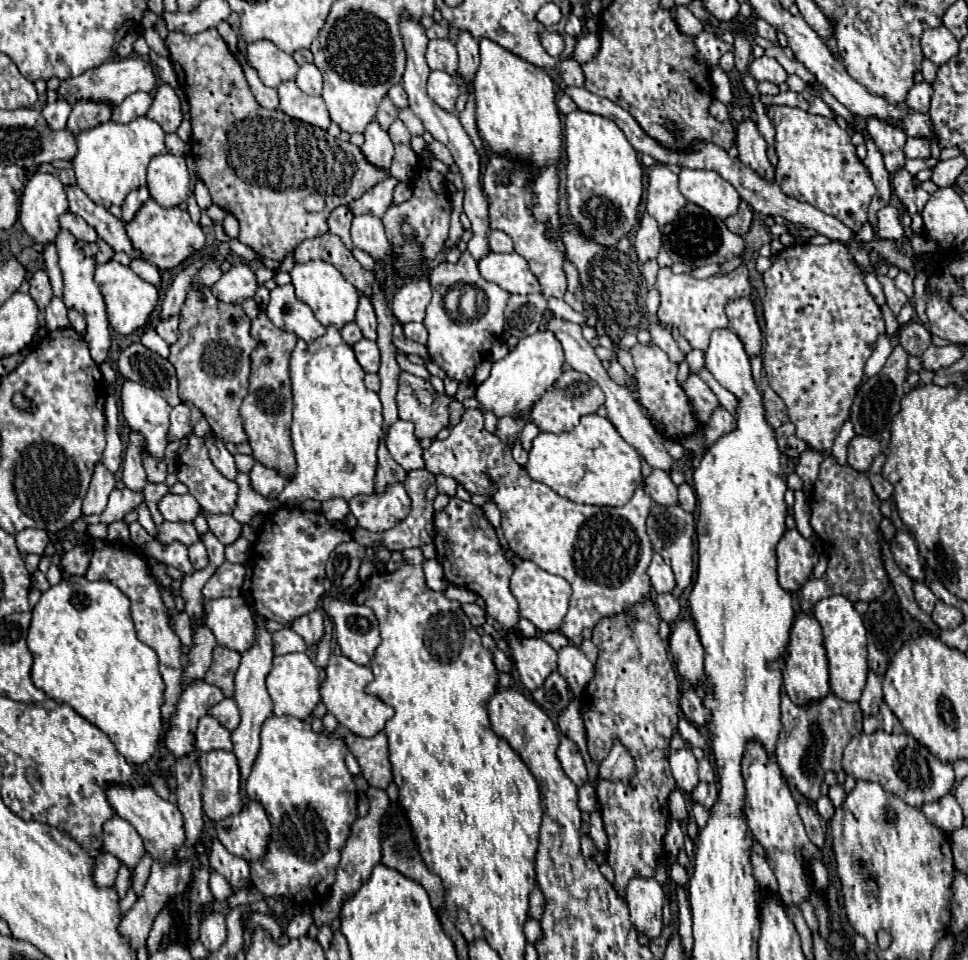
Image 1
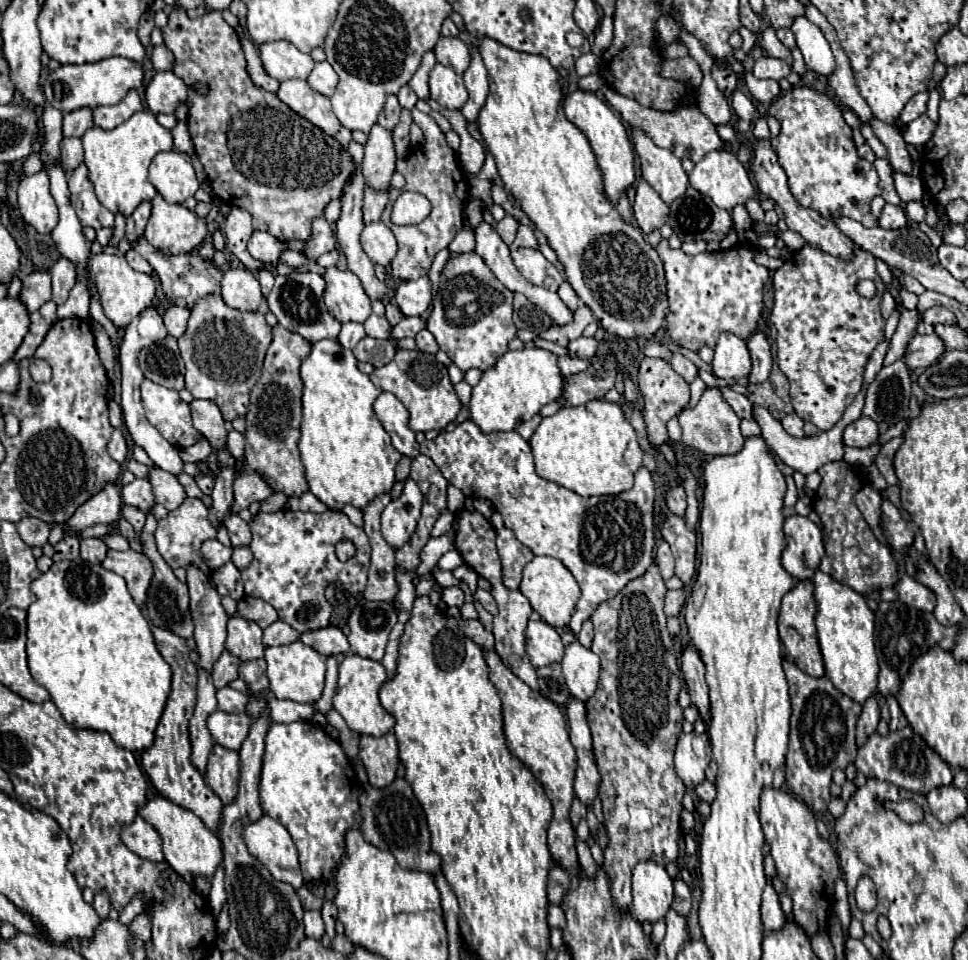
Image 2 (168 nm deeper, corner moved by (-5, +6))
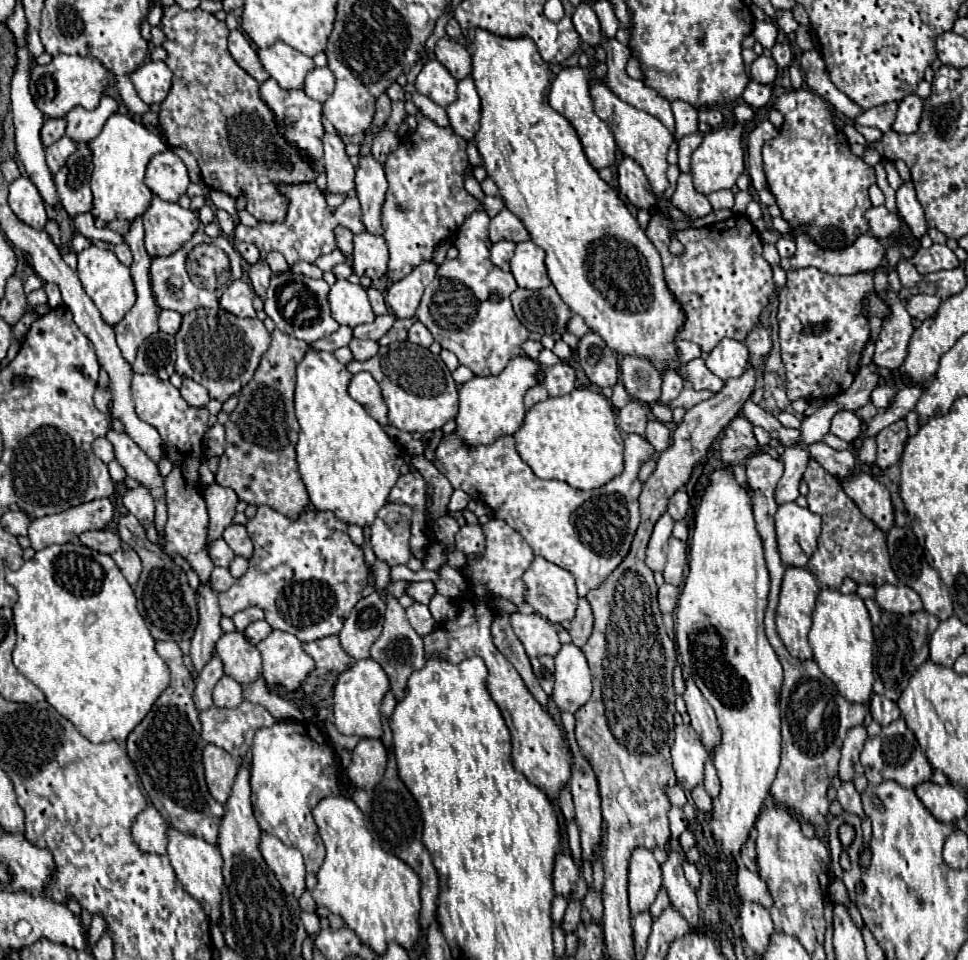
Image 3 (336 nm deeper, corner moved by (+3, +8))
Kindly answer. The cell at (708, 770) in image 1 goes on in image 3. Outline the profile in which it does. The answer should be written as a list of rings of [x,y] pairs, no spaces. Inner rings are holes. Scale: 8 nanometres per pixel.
[[[707,761],[707,765],[705,765],[705,789],[707,789],[707,793],[709,793],[713,799],[719,795],[719,789],[721,789],[719,777],[717,777],[715,767],[713,767],[711,761]]]

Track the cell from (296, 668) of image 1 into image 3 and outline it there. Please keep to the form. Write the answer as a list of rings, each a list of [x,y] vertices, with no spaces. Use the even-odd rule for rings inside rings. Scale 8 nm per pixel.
[[[273,629],[257,649],[263,657],[263,677],[267,685],[283,685],[289,693],[313,669],[313,659],[303,651],[301,641],[287,633]]]

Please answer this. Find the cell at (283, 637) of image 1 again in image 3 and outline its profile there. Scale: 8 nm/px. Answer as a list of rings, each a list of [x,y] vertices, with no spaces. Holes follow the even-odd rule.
[[[257,621],[257,623],[251,623],[247,629],[243,629],[241,633],[243,633],[243,637],[245,637],[249,643],[257,645],[261,639],[265,639],[265,635],[269,635],[269,631],[271,631],[269,623]]]

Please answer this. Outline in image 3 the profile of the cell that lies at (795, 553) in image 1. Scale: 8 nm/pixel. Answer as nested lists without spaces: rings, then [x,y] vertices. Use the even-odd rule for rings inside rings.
[[[795,501],[781,503],[775,513],[775,527],[783,565],[805,567],[817,549],[821,517],[811,513],[809,507],[799,507]]]

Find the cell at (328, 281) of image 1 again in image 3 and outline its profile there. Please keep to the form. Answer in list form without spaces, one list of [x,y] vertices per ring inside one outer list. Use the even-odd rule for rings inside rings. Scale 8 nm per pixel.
[[[339,279],[329,291],[331,315],[339,325],[357,327],[361,323],[373,323],[375,313],[369,305],[367,291],[361,285],[353,285],[347,279]]]

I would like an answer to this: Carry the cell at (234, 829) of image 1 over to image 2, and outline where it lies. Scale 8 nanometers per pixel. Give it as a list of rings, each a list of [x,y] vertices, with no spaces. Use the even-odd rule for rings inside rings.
[[[269,815],[249,823],[241,831],[249,853],[269,869],[269,873],[283,883],[299,889],[303,885],[297,849],[289,831]]]

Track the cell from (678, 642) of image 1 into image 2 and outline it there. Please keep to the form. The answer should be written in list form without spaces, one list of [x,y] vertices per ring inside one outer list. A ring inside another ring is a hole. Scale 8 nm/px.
[[[685,645],[683,649],[681,671],[685,677],[693,707],[697,707],[701,717],[707,721],[709,719],[709,689],[705,683],[705,663],[701,661],[701,655],[693,645]]]

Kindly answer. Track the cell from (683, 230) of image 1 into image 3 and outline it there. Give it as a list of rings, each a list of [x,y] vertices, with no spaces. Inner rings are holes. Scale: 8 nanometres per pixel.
[[[681,173],[679,175],[671,201],[677,209],[681,209],[683,213],[687,213],[691,217],[705,217],[713,211],[707,197],[695,189],[691,173]]]

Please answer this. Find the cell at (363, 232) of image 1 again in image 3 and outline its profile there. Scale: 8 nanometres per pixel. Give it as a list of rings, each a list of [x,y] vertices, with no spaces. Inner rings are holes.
[[[363,231],[361,235],[355,235],[353,243],[355,243],[353,273],[357,277],[367,275],[371,279],[383,277],[387,273],[387,261],[389,261],[385,239]]]

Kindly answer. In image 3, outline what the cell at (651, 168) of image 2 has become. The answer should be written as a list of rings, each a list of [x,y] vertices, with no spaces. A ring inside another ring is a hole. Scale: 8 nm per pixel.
[[[591,79],[589,81],[589,91],[591,91],[591,97],[593,97],[593,107],[595,107],[595,113],[611,127],[613,135],[615,135],[615,141],[619,145],[619,149],[637,159],[637,163],[641,163],[641,167],[645,169],[645,175],[647,175],[647,181],[649,181],[649,187],[651,187],[651,193],[655,197],[663,195],[665,189],[669,187],[669,181],[667,181],[667,151],[669,151],[669,145],[673,143],[673,135],[669,133],[669,129],[653,115],[645,113],[645,111],[639,111],[635,109],[633,105],[621,101],[605,83],[601,81],[595,81]]]

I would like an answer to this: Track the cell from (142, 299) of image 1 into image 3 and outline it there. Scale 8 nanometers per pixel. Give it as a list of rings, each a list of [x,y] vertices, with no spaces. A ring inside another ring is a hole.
[[[95,245],[83,249],[77,255],[77,275],[79,275],[81,283],[83,283],[85,293],[91,297],[91,301],[99,309],[105,323],[117,325],[125,317],[125,313],[133,307],[133,303],[135,303],[135,287],[133,287],[131,271],[115,257],[113,251],[99,249]]]

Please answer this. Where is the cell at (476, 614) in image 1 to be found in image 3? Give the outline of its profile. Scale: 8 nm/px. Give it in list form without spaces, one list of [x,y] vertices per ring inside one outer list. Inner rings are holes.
[[[421,581],[421,583],[409,583],[407,585],[407,595],[417,601],[417,603],[423,603],[427,605],[431,601],[431,597],[435,595],[435,585],[433,581]]]

